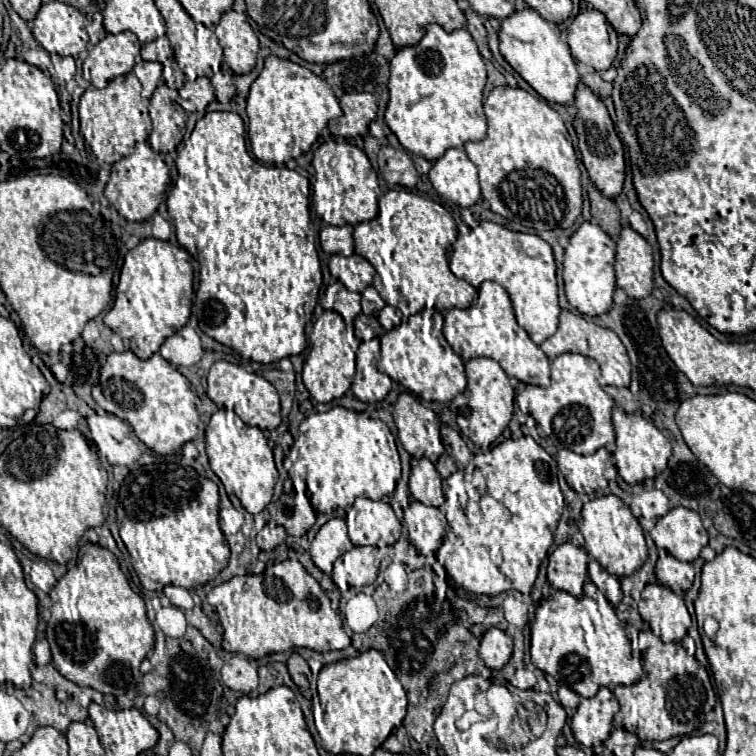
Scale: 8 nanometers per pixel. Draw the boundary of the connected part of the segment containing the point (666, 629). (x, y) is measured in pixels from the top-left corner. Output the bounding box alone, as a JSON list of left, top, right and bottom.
[640,584,692,642]

